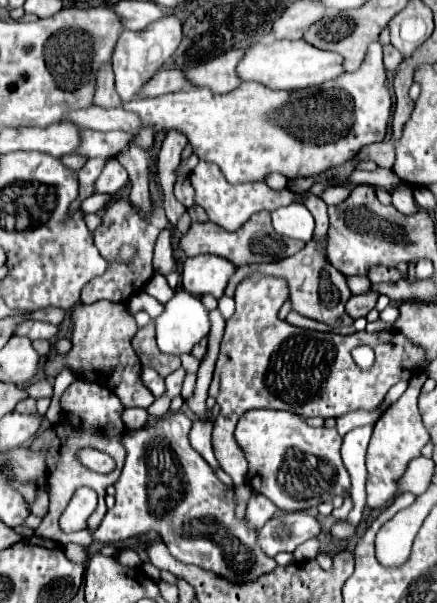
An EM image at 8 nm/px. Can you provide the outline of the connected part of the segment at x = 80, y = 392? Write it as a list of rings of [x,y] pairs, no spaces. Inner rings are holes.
[[[76,379],[62,393],[60,405],[62,405],[62,411],[66,413],[66,417],[58,425],[54,425],[46,433],[42,433],[38,439],[34,439],[34,443],[32,443],[34,451],[44,449],[44,447],[50,449],[48,461],[46,461],[46,465],[48,465],[48,483],[50,483],[50,511],[42,519],[41,524],[35,530],[35,534],[50,541],[58,541],[60,545],[76,543],[76,545],[82,545],[82,547],[88,549],[92,545],[92,531],[100,527],[100,523],[102,523],[102,519],[106,515],[106,505],[104,505],[106,487],[114,485],[118,481],[120,473],[122,473],[122,465],[124,465],[126,453],[124,453],[124,449],[120,445],[120,439],[124,435],[124,423],[120,419],[120,413],[122,413],[124,407],[122,407],[120,399],[112,391],[108,391],[106,387],[102,387],[98,383],[84,381],[84,379]],[[86,447],[92,447],[92,449],[98,449],[98,451],[104,451],[106,455],[110,455],[116,461],[116,469],[112,473],[102,475],[102,473],[94,473],[92,469],[84,467],[78,461],[78,451],[82,451]],[[82,485],[92,487],[98,493],[98,509],[88,519],[88,527],[84,531],[62,533],[62,529],[58,525],[58,519],[60,519],[62,511],[66,509],[66,505],[70,503],[72,493]]]

